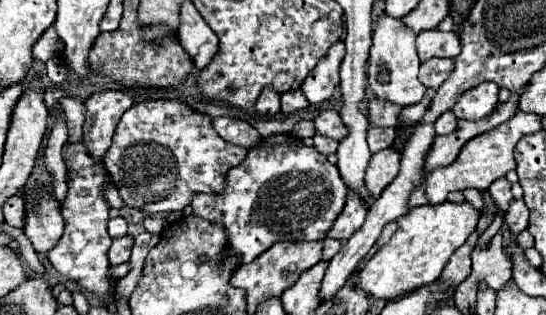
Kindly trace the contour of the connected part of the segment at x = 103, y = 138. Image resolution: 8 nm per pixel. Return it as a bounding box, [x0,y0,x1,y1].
[83,90,133,160]

